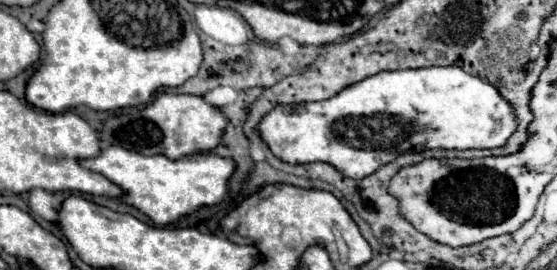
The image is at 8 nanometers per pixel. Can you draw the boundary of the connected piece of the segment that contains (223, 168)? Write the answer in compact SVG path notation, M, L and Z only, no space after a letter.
M106 147L98 157L84 159L82 165L118 183L124 191L122 201L146 213L156 225L172 225L182 217L196 213L200 207L212 207L228 197L228 181L236 171L236 163L214 153L186 155L178 161L164 155L142 155L122 147Z

